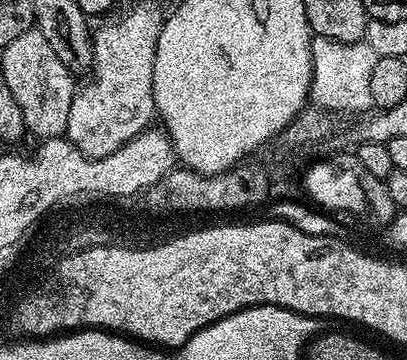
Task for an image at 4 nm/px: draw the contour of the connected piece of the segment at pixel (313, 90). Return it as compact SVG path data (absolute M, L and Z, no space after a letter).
M314 35L311 39L311 86L309 87L310 101L322 112L340 114L339 112L357 112L365 114L373 108L371 98L371 70L375 70L377 61L375 50L364 42L344 44L331 38Z

